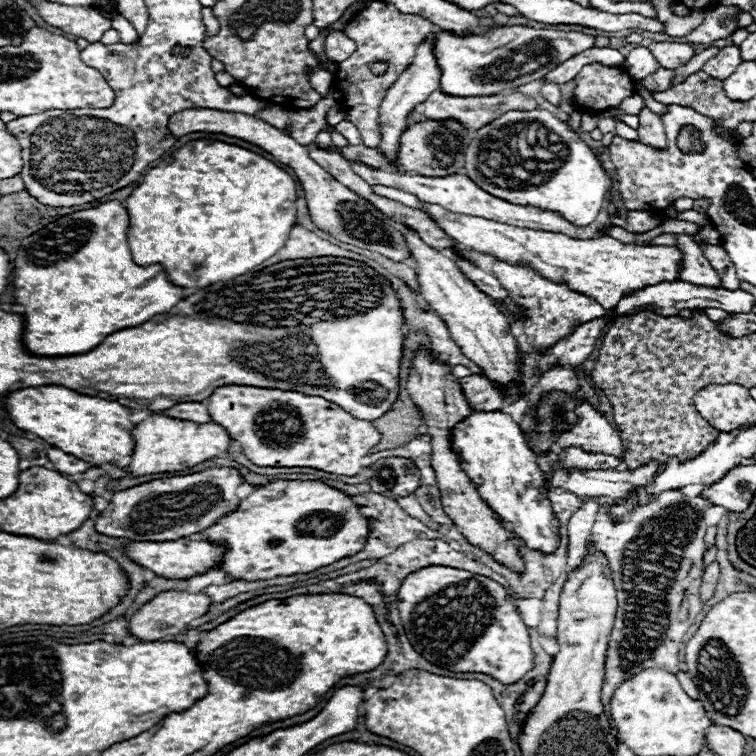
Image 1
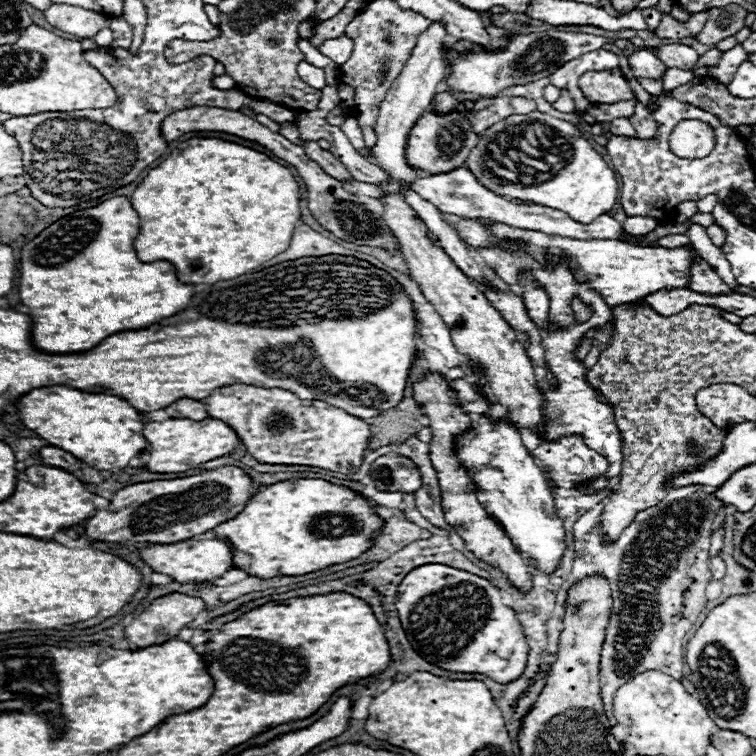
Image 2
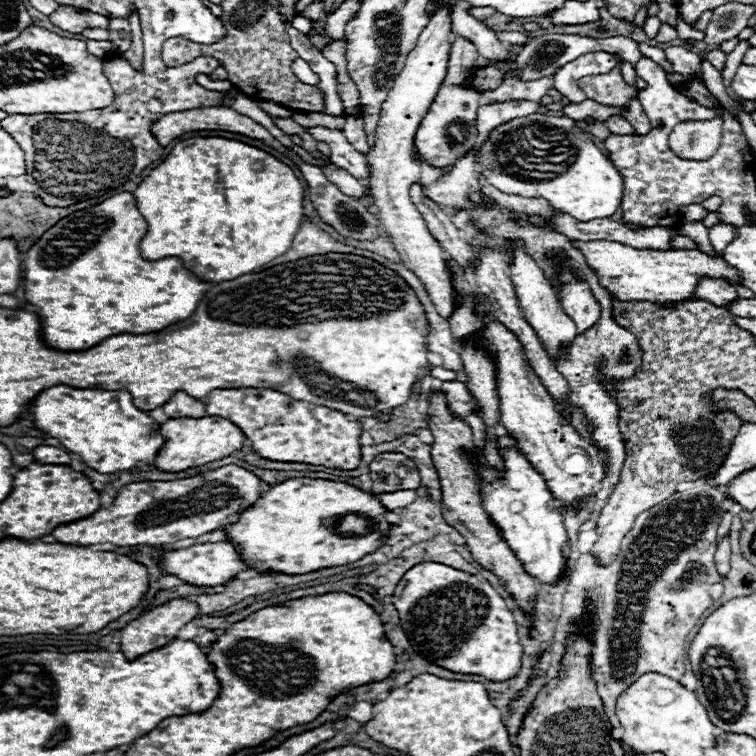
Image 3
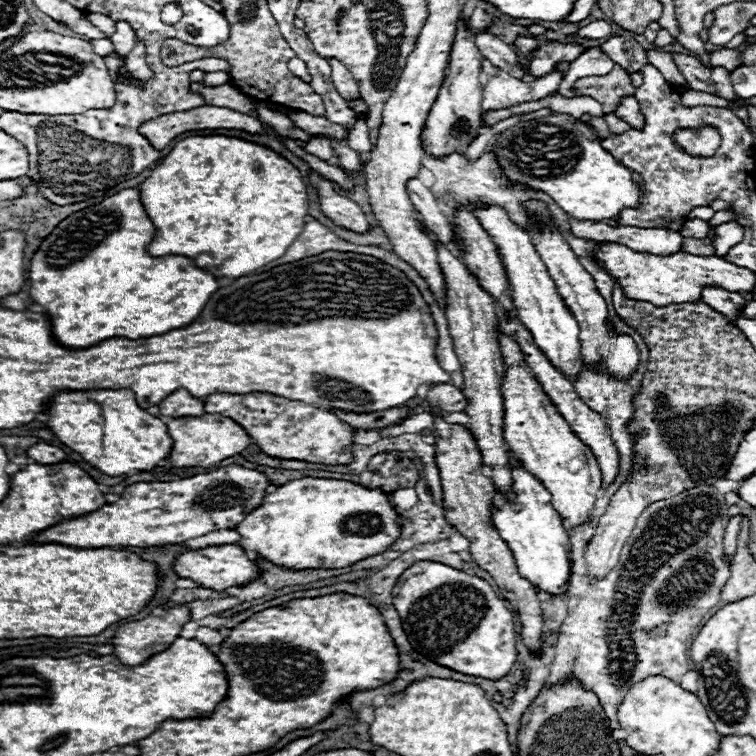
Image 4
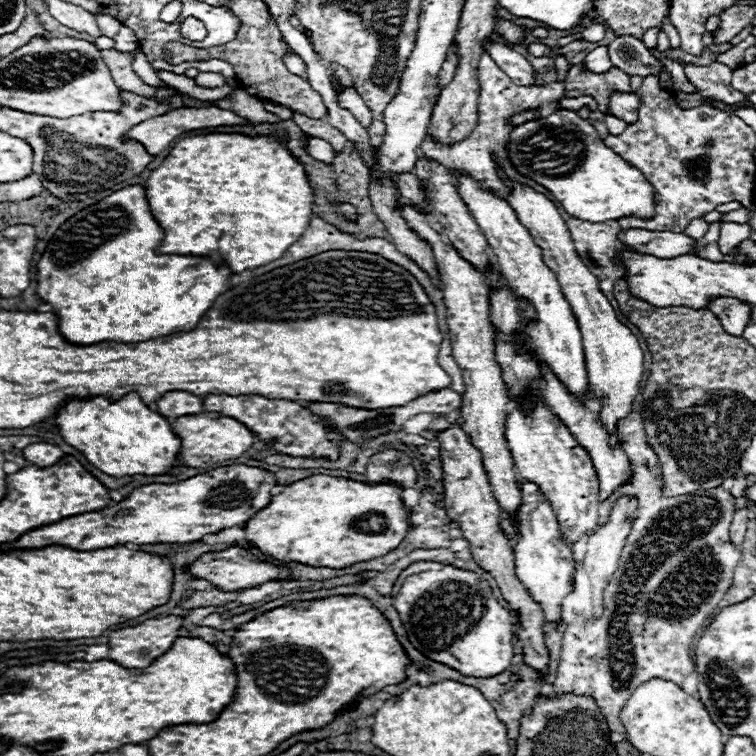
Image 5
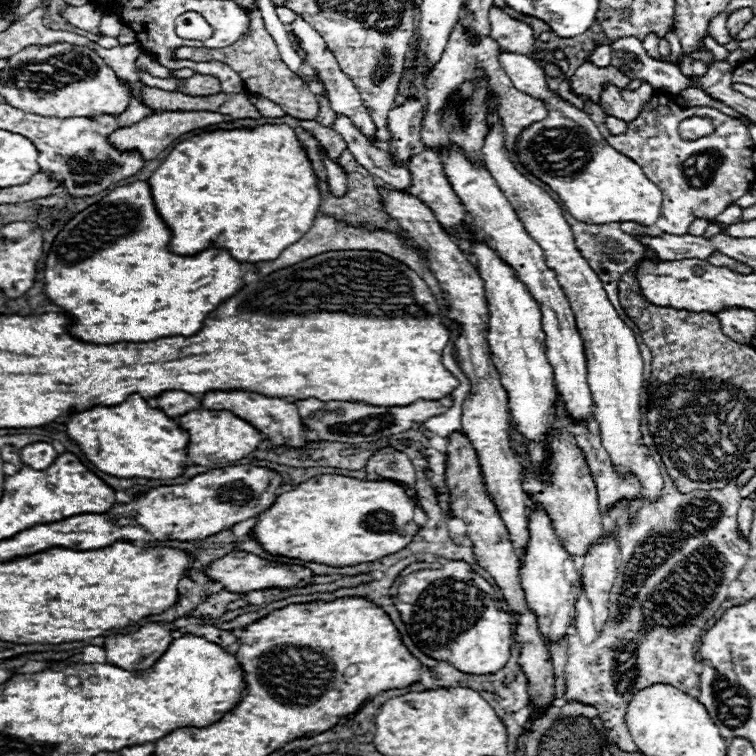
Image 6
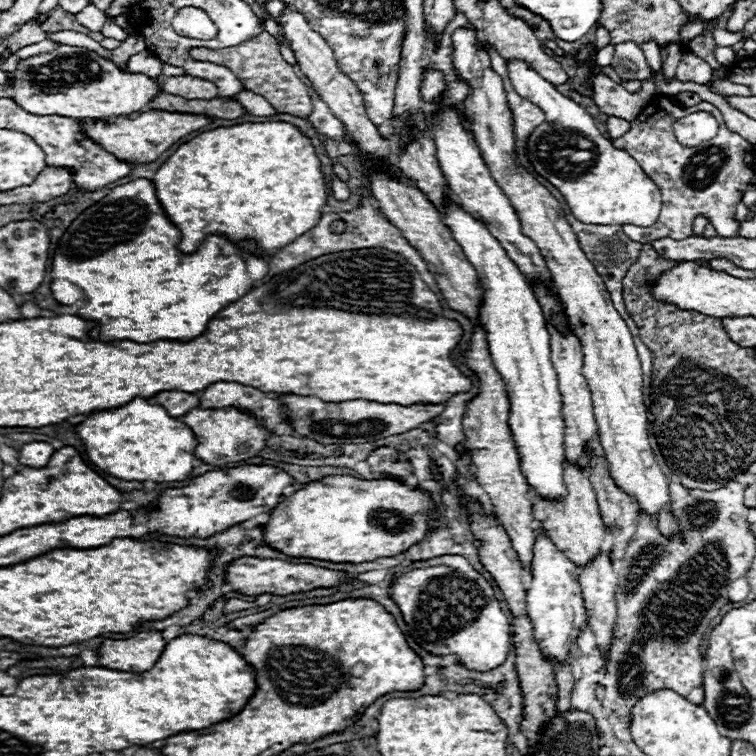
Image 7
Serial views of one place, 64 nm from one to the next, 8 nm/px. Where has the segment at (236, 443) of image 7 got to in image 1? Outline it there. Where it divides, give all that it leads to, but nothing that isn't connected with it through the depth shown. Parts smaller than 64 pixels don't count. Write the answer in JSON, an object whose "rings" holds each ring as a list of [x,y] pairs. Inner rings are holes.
{"rings":[[[152,414],[146,420],[138,422],[132,436],[136,440],[136,448],[134,448],[128,472],[134,476],[186,470],[204,460],[222,456],[230,446],[230,436],[220,424],[214,424],[214,422],[196,424],[190,420],[176,420],[160,414]]]}

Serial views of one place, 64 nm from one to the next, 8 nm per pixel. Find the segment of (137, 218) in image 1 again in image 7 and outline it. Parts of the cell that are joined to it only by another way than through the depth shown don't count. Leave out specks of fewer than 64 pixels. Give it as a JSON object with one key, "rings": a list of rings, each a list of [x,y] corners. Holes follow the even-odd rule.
{"rings":[[[246,122],[204,132],[182,144],[158,168],[152,182],[166,214],[180,232],[184,232],[180,242],[182,252],[194,252],[210,234],[226,234],[234,242],[256,238],[260,242],[260,252],[272,256],[320,222],[328,198],[316,150],[310,144],[310,138],[290,122]]]}

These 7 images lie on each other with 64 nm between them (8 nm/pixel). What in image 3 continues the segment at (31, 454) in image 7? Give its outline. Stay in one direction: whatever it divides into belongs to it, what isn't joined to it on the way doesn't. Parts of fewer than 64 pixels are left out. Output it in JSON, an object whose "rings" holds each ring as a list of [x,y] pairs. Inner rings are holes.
{"rings":[[[38,446],[34,450],[34,458],[42,464],[70,464],[68,452],[54,446]]]}

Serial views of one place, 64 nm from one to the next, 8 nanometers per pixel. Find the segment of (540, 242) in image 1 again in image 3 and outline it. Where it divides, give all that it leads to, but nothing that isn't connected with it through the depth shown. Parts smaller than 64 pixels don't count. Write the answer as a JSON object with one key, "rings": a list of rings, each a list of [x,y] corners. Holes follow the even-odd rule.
{"rings":[[[594,240],[594,242],[574,242],[576,248],[582,250],[588,266],[598,272],[600,284],[608,288],[608,292],[614,298],[620,300],[648,300],[654,304],[664,302],[680,302],[694,298],[694,290],[700,278],[722,278],[732,286],[740,284],[740,276],[736,268],[728,266],[724,258],[712,258],[698,250],[666,250],[666,252],[654,252],[654,250],[636,250],[630,246],[624,246],[620,242],[610,240]]]}

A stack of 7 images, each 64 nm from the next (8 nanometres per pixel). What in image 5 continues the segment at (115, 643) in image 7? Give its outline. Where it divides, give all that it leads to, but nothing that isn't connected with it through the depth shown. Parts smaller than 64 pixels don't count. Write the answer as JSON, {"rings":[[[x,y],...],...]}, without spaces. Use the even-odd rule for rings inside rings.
{"rings":[[[166,616],[112,632],[108,658],[124,668],[146,668],[174,644],[180,626],[180,616]]]}

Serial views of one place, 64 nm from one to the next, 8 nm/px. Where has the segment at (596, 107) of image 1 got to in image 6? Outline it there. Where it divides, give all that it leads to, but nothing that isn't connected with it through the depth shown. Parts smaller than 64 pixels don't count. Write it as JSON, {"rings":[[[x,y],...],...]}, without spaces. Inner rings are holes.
{"rings":[[[582,64],[576,74],[570,78],[570,88],[574,94],[584,94],[590,100],[598,102],[600,92],[602,92],[602,84],[610,82],[618,88],[626,88],[630,78],[624,76],[618,68],[614,66],[606,66],[606,68],[598,68],[594,64]]]}

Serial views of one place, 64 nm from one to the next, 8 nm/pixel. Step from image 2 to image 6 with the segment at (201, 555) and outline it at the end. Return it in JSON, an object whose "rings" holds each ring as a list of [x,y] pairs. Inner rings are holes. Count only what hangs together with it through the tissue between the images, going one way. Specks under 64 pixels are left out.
{"rings":[[[230,552],[228,556],[224,556],[222,560],[216,560],[212,566],[206,568],[206,574],[224,584],[226,590],[230,592],[254,592],[254,590],[268,590],[268,588],[296,588],[300,582],[310,582],[314,580],[314,572],[310,568],[304,566],[296,566],[296,564],[282,564],[282,562],[270,562],[264,558],[258,558],[254,554],[246,554],[246,552]]]}

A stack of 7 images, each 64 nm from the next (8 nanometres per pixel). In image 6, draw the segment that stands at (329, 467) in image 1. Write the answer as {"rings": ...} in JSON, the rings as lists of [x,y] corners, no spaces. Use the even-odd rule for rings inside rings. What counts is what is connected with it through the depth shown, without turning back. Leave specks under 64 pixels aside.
{"rings":[[[212,390],[212,392],[202,394],[200,402],[202,402],[202,408],[206,408],[206,410],[230,410],[236,416],[252,422],[252,426],[258,428],[262,434],[266,434],[274,444],[288,444],[294,448],[306,444],[304,426],[300,422],[300,414],[298,414],[296,406],[282,398],[268,398],[264,394],[248,392],[248,390],[230,390],[230,392]]]}

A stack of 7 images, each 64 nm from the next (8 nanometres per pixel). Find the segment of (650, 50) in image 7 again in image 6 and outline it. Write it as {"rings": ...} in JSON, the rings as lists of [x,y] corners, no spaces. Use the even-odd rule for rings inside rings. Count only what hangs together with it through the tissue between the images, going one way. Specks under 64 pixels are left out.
{"rings":[[[649,34],[643,41],[642,45],[648,55],[656,60],[660,60],[658,52],[658,41],[659,38],[656,34]]]}

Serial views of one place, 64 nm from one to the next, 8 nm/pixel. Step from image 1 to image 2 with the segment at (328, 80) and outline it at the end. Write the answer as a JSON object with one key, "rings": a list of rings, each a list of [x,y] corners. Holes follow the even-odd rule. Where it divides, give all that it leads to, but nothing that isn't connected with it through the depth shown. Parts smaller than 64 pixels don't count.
{"rings":[[[300,62],[298,64],[298,76],[302,78],[302,82],[306,82],[308,86],[312,86],[312,88],[318,88],[318,90],[322,90],[326,84],[324,84],[324,72],[322,70],[318,70],[318,68],[314,68],[314,66],[310,66],[308,62]]]}

